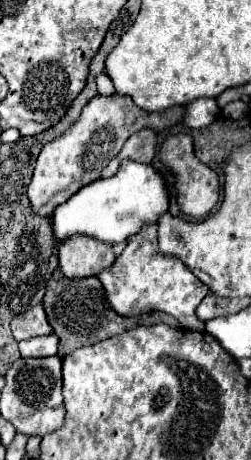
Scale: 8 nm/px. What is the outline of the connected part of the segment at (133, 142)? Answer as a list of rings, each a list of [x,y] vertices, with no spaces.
[[[144,129],[134,133],[122,147],[122,153],[104,169],[102,177],[112,177],[114,171],[118,171],[118,163],[122,159],[134,159],[140,163],[150,163],[156,155],[156,147],[158,147],[158,139],[156,133],[152,129]]]

